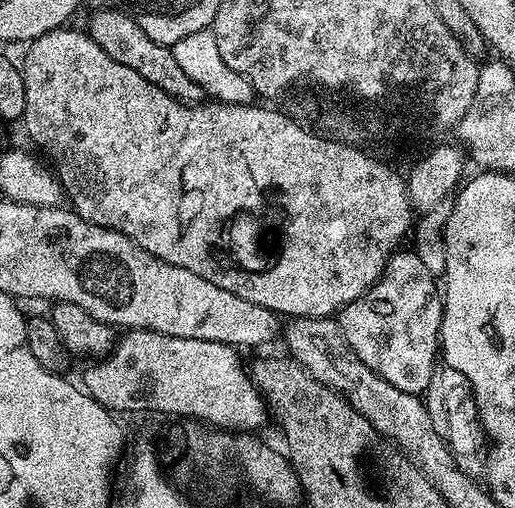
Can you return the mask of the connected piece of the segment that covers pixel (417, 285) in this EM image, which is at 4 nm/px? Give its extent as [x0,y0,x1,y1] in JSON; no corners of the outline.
[336,248,444,396]

